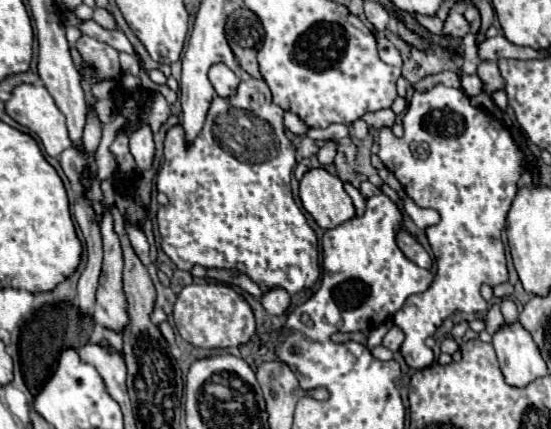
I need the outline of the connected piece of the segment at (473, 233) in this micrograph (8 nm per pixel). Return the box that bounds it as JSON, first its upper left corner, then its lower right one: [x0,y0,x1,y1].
[389,84,523,370]

